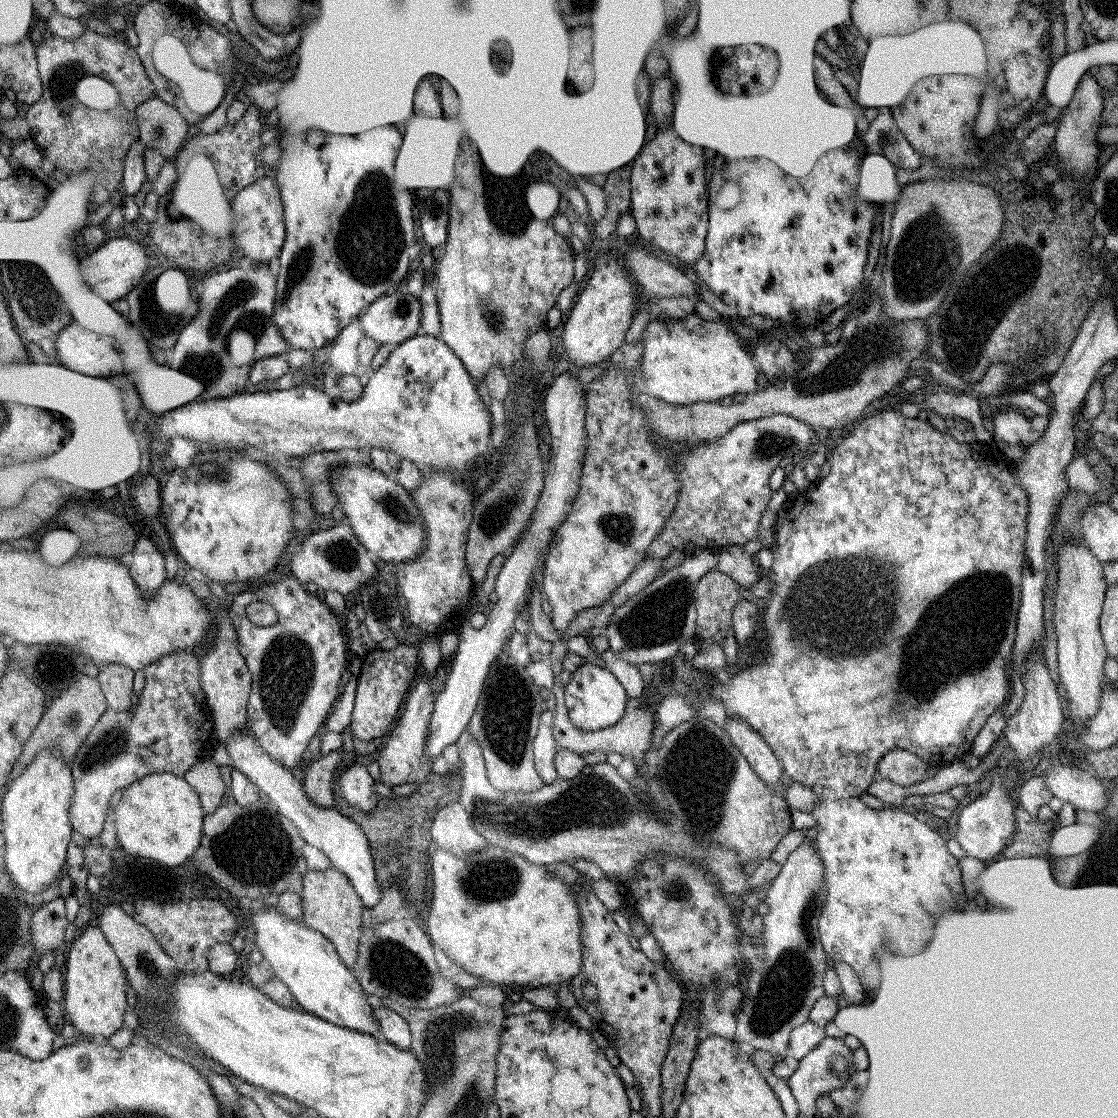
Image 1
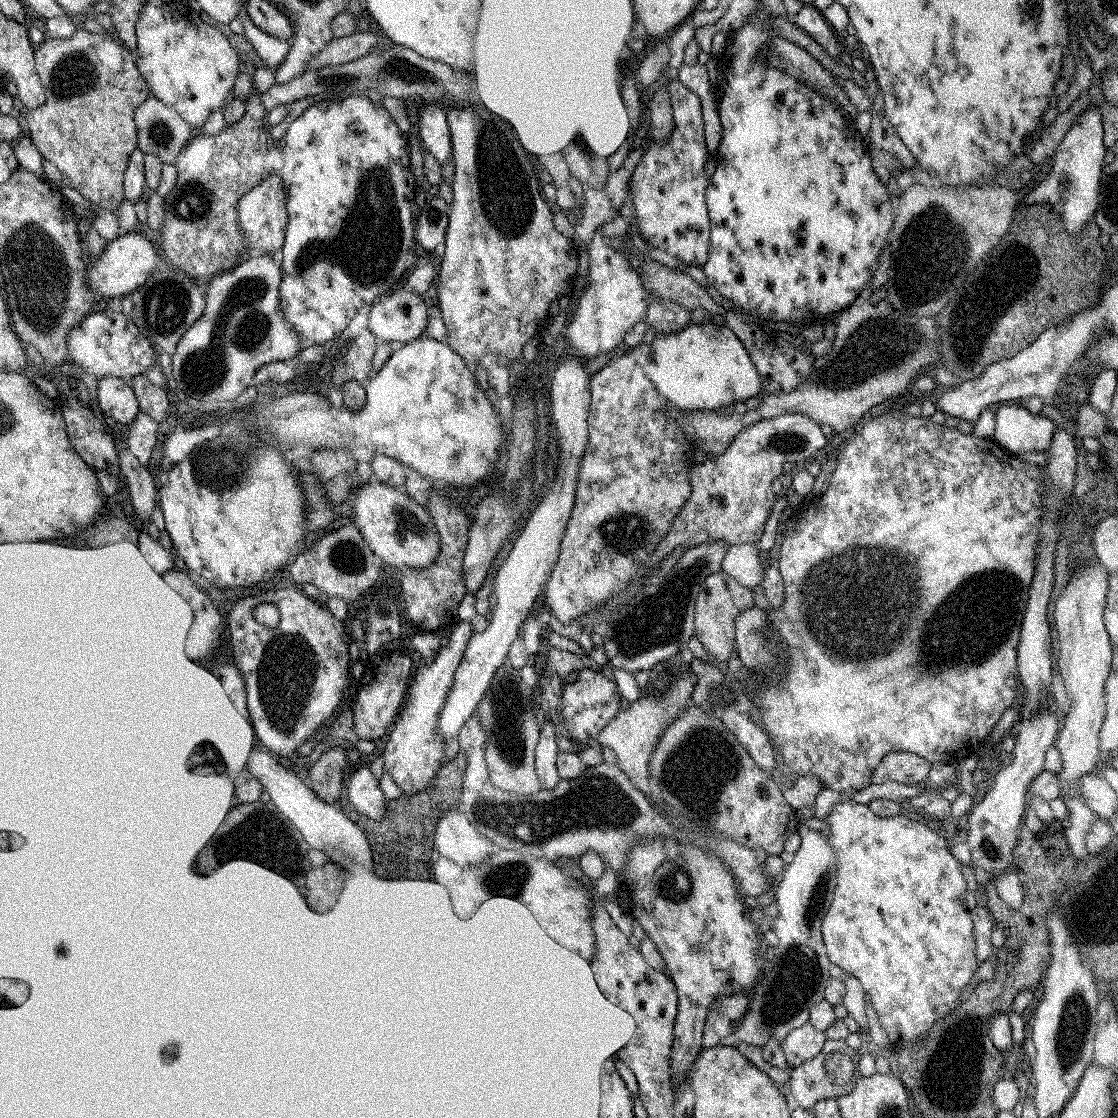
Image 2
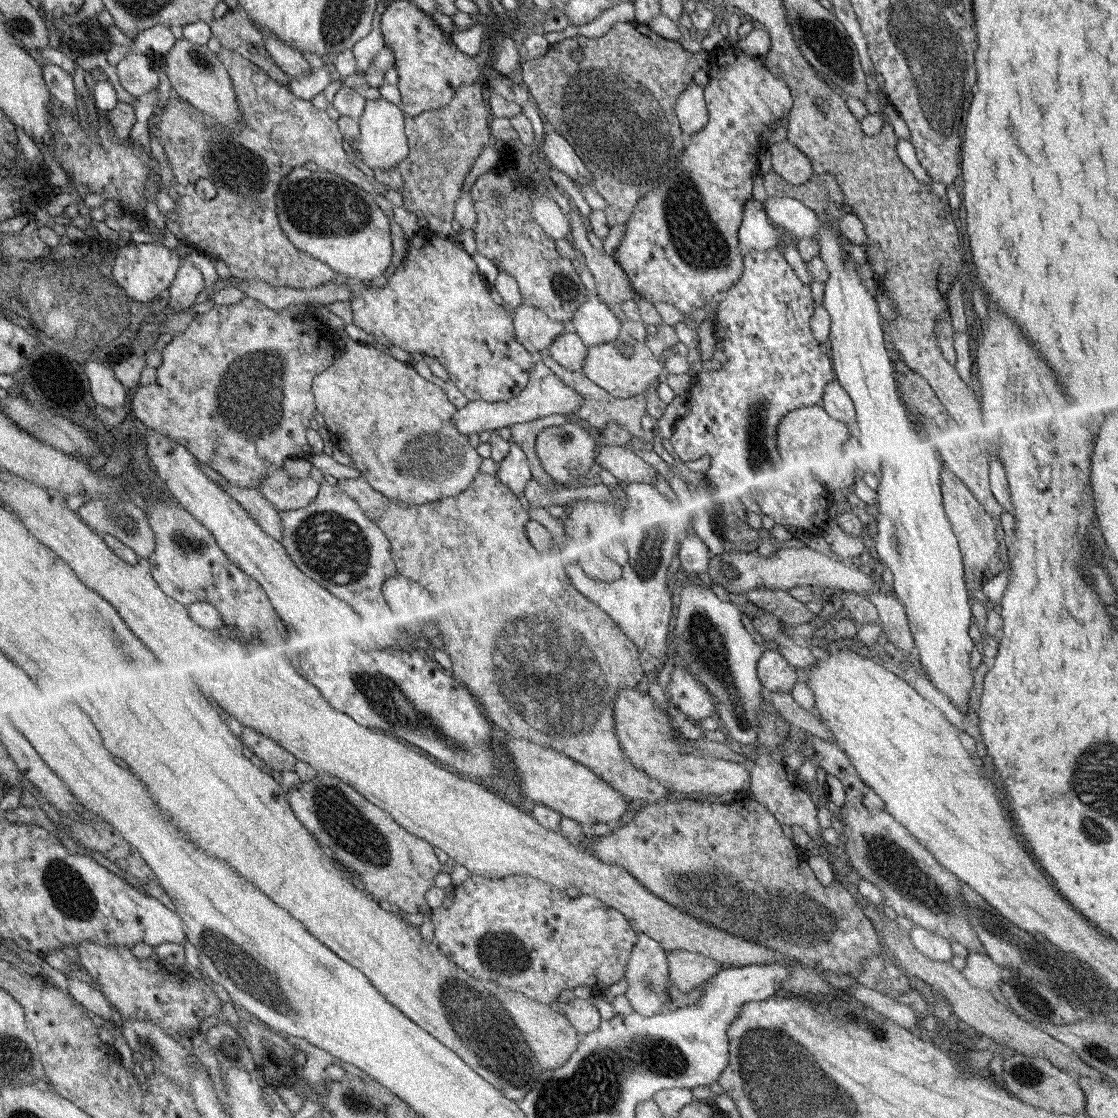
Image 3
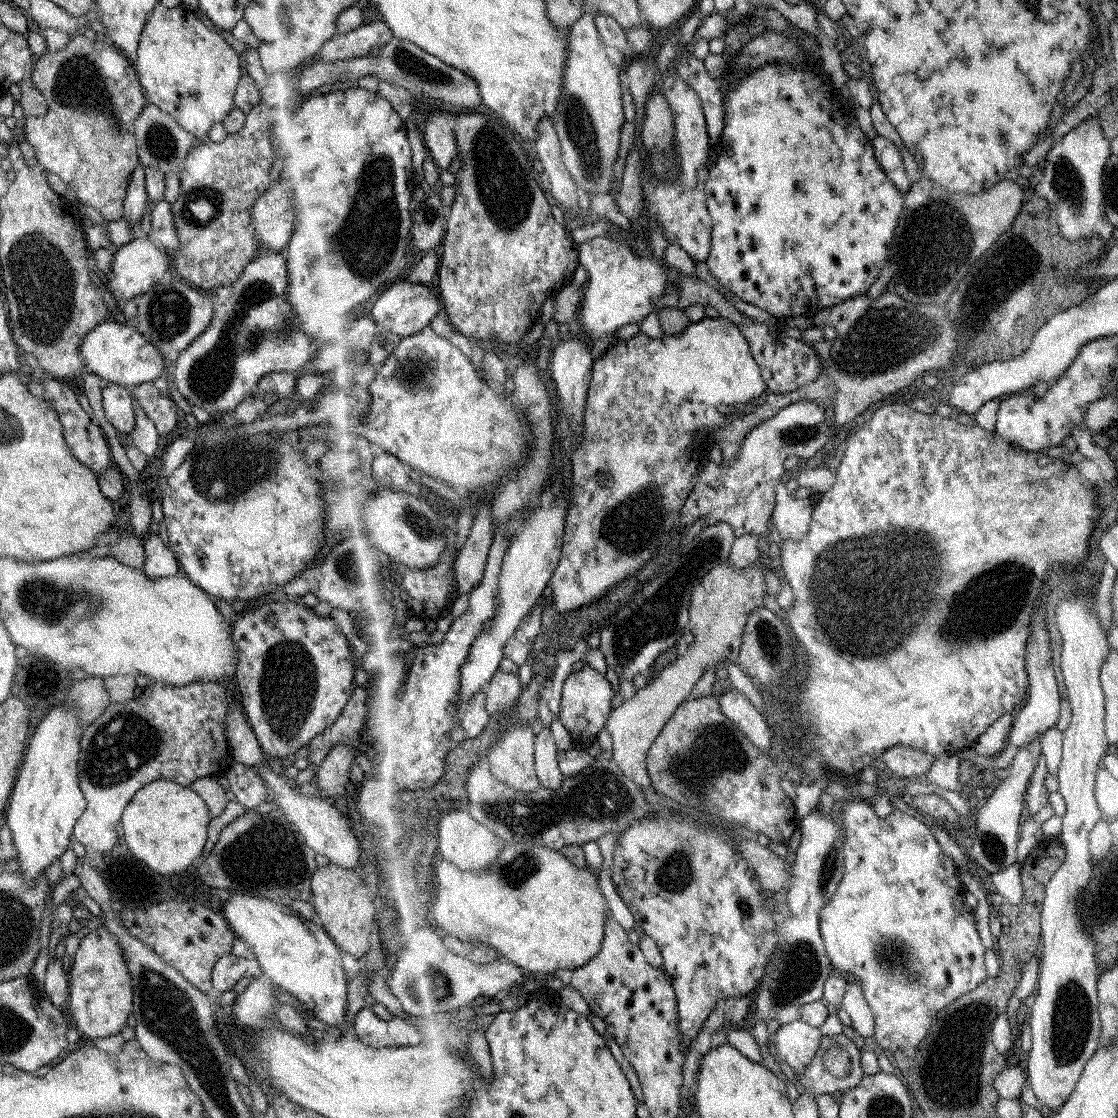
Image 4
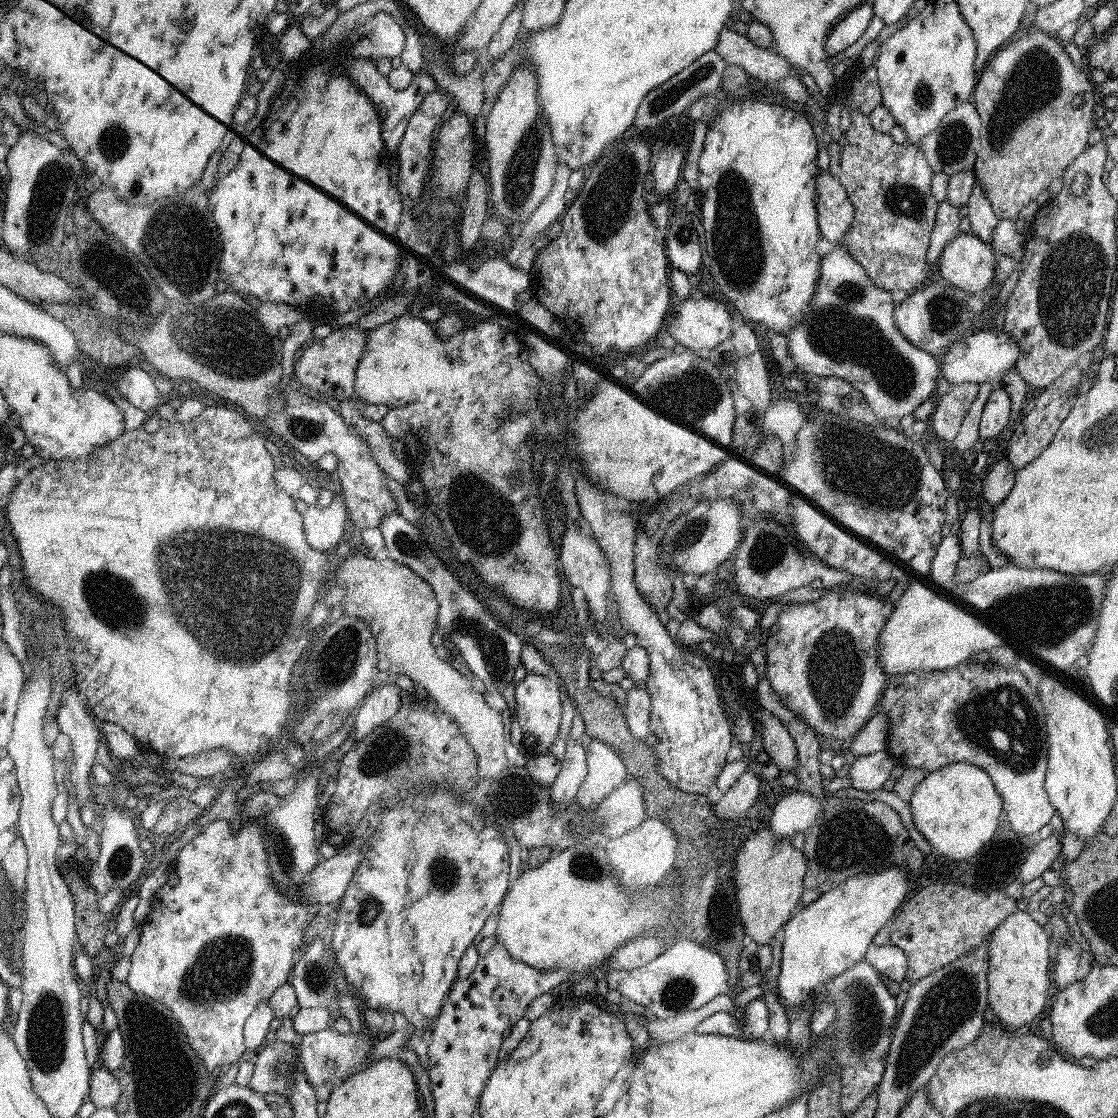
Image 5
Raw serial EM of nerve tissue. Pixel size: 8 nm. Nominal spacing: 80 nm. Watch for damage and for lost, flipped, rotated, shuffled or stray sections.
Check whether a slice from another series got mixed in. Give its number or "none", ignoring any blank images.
3

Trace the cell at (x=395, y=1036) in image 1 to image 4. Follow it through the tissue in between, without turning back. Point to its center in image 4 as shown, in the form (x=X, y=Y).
(x=379, y=1034)

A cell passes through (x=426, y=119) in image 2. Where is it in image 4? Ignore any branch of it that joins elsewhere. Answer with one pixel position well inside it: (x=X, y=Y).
(x=439, y=139)

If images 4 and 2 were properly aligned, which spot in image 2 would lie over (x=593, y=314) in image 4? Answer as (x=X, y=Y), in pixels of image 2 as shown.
(x=594, y=321)

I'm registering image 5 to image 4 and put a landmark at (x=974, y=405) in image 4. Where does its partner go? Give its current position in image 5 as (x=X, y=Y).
(x=146, y=407)

